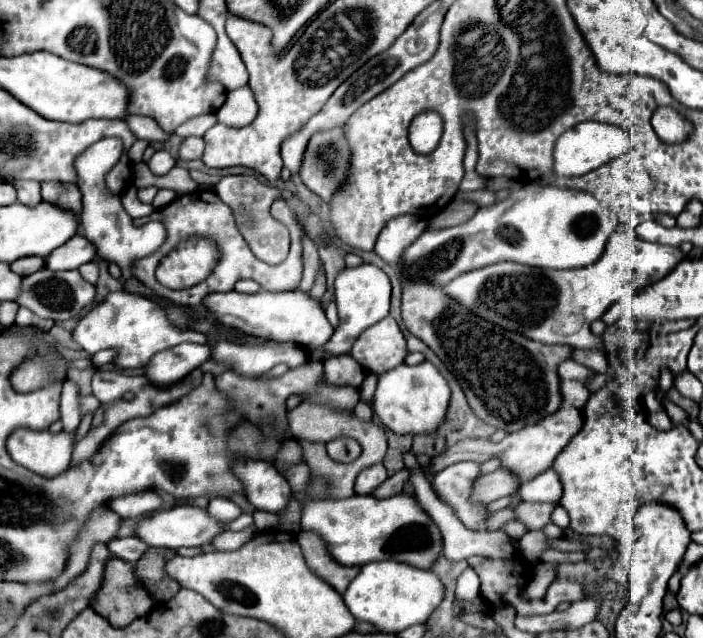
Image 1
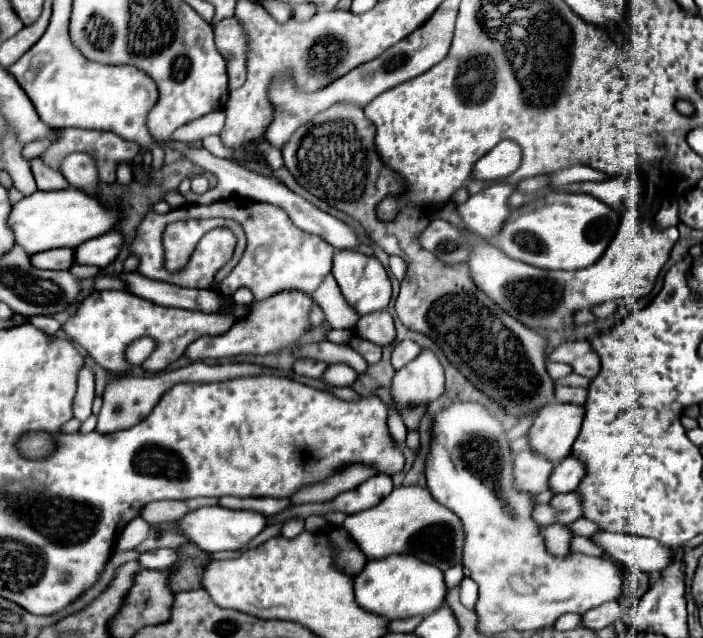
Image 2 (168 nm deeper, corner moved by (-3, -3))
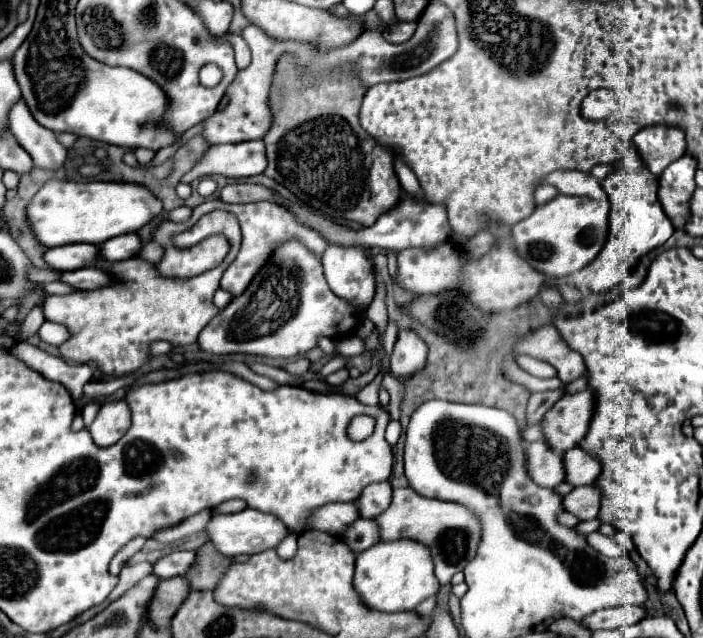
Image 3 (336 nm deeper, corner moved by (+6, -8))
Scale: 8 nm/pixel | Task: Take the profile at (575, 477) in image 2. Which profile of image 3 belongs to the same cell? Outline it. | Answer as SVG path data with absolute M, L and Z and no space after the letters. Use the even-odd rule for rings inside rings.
M573 447L563 455L563 465L565 465L565 481L571 483L573 487L595 483L601 471L599 461L579 447Z

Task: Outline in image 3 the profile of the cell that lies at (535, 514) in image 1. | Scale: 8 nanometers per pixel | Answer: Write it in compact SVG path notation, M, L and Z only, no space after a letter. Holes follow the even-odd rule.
M595 485L575 487L571 493L563 497L563 509L573 513L579 521L591 521L597 517L599 511L599 491Z

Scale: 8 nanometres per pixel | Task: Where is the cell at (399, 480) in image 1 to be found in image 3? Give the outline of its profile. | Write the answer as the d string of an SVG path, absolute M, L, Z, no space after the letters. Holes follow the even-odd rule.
M589 389L561 397L543 417L543 439L547 445L557 451L565 453L585 437L589 421L593 415L593 393Z

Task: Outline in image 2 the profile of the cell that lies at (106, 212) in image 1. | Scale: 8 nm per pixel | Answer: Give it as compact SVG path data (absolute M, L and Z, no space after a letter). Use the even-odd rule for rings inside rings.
M72 152L62 158L60 162L60 172L62 176L70 182L70 186L80 188L90 194L98 194L98 174L96 174L96 162L88 158L86 154Z

